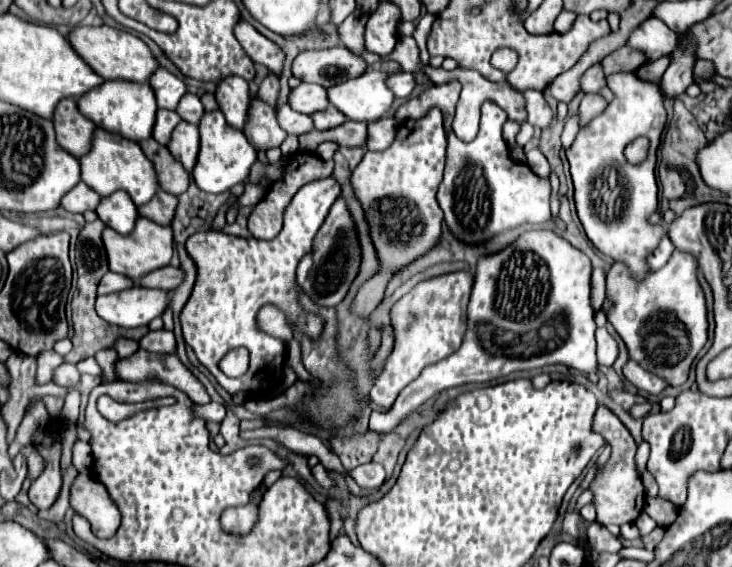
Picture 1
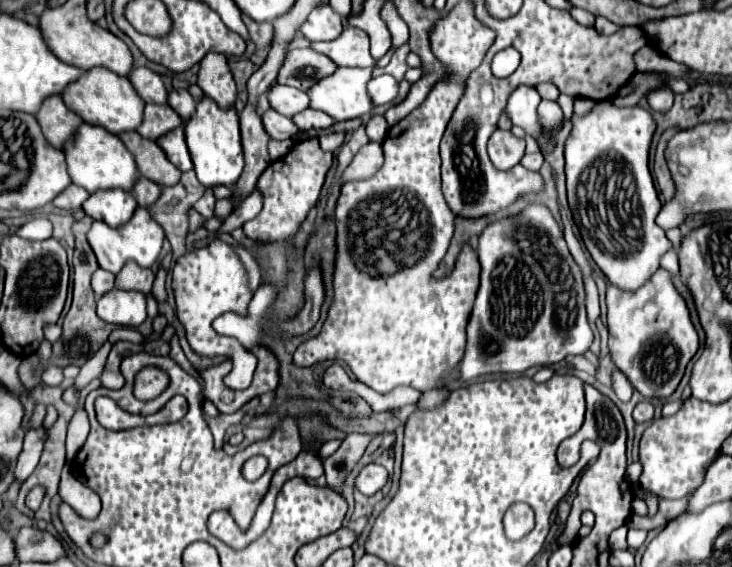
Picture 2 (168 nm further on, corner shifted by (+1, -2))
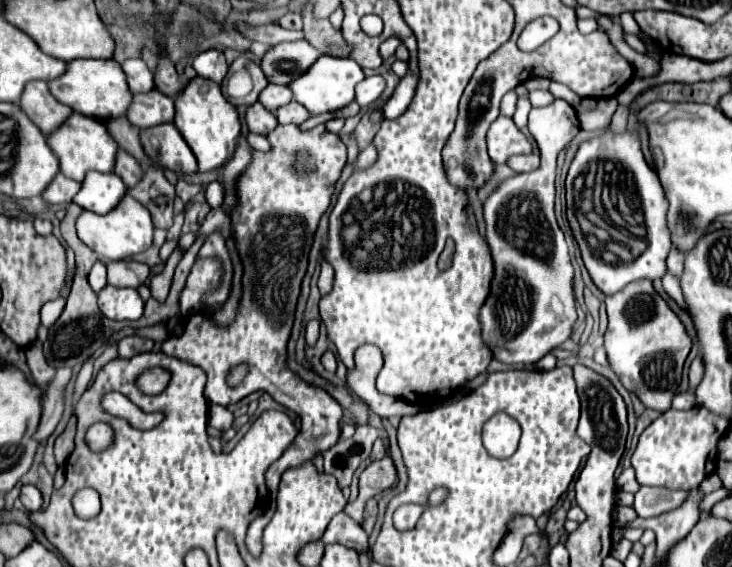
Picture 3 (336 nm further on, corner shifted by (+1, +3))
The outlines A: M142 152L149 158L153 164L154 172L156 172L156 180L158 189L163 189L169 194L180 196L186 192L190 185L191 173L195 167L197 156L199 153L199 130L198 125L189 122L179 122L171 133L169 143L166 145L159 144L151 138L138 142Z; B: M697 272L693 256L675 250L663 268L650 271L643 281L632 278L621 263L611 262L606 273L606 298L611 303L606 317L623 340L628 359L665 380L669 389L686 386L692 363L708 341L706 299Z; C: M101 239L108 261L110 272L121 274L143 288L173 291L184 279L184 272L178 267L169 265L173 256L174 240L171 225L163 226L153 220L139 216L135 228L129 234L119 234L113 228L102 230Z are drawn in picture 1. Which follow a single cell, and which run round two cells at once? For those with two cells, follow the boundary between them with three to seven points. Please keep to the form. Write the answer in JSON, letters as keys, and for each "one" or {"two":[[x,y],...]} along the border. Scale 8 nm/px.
{"A":{"two":[[166,145],[168,151],[190,174]]},"B":"one","C":{"two":[[168,265],[146,272],[137,283]]}}

